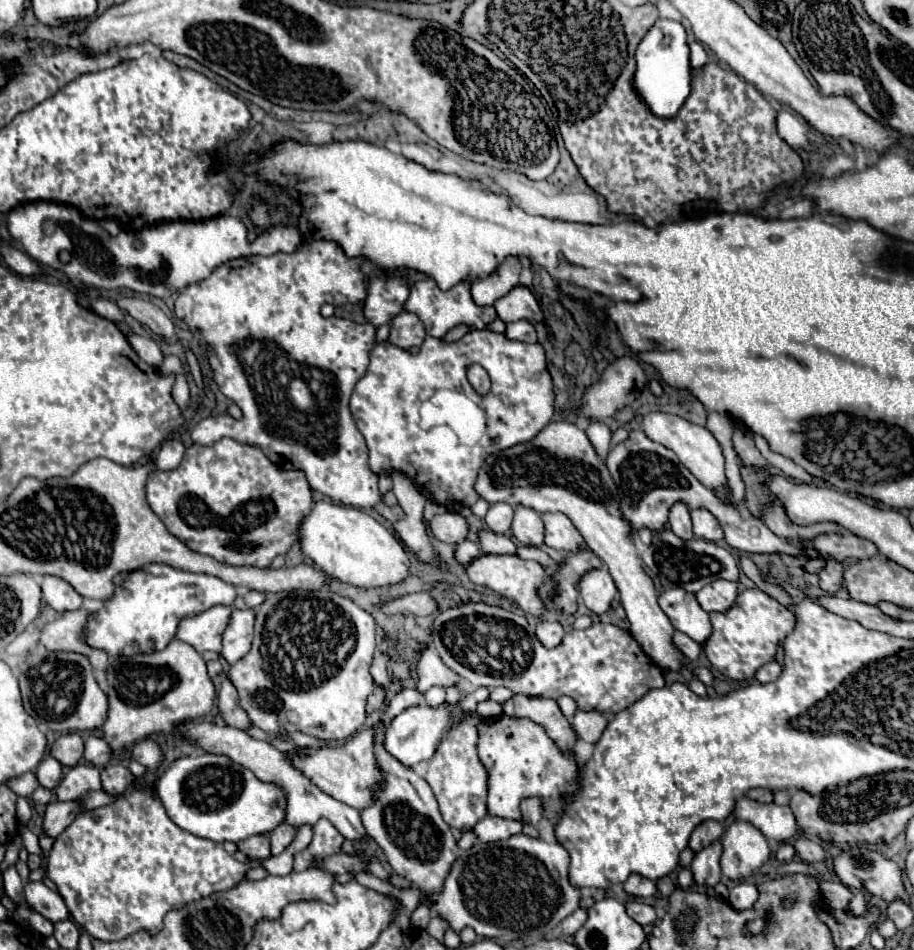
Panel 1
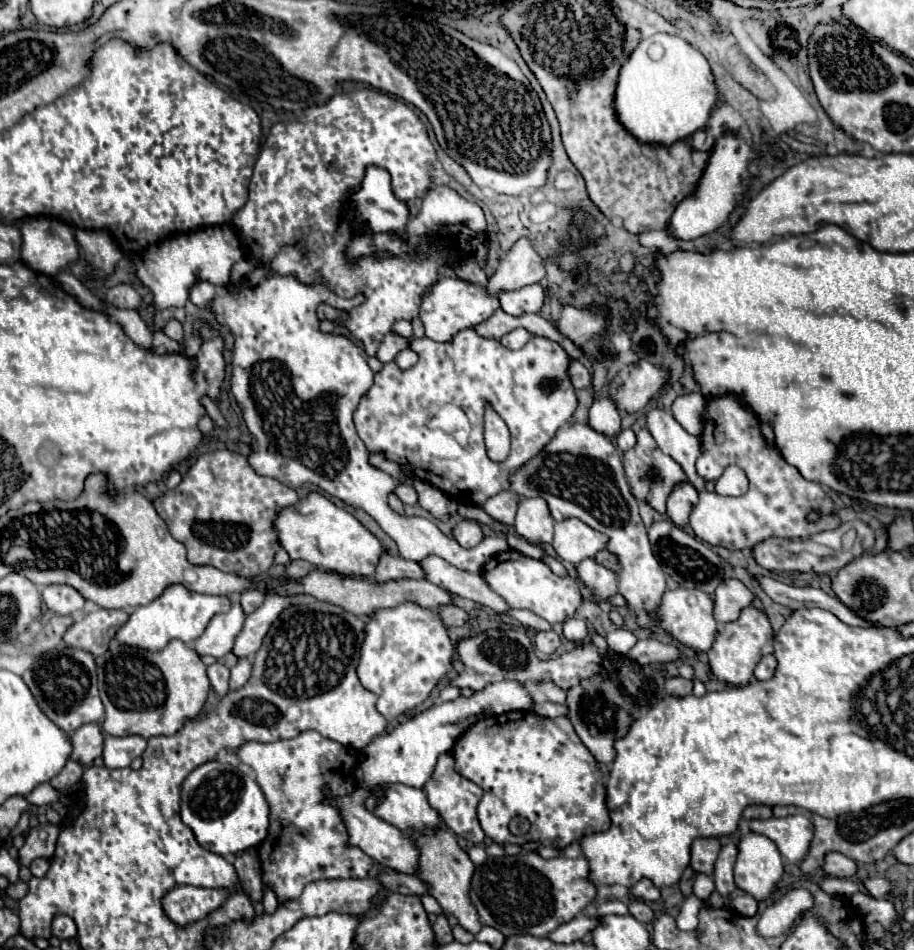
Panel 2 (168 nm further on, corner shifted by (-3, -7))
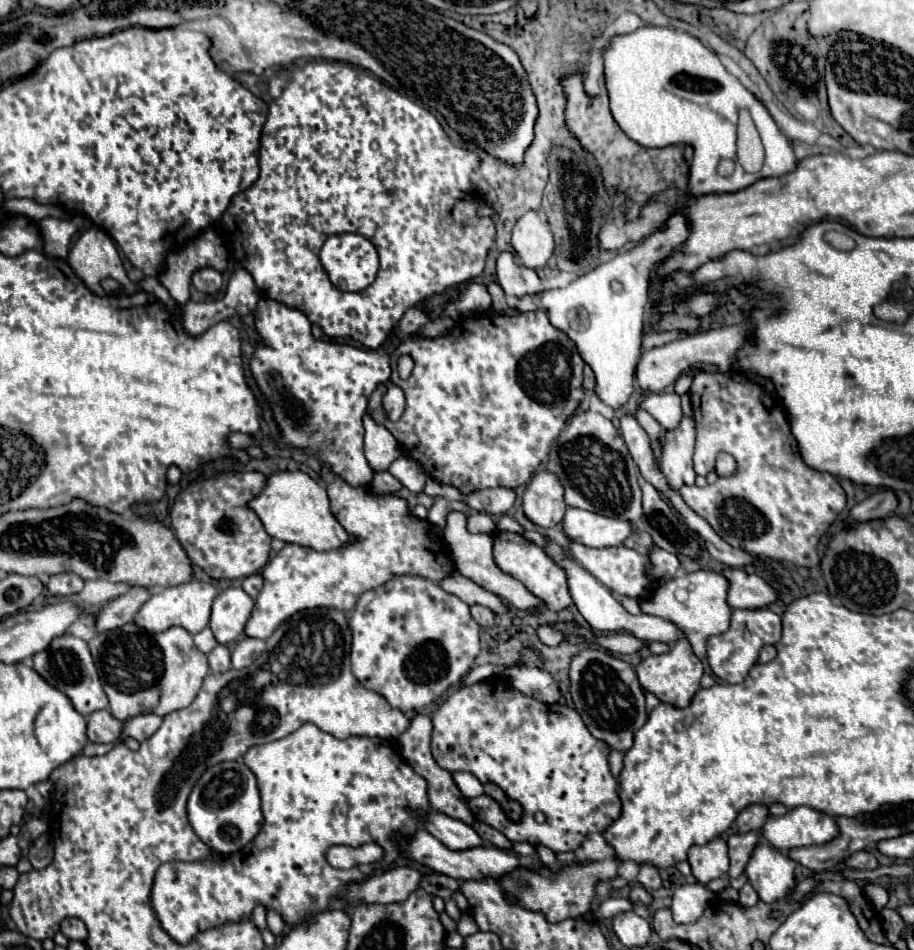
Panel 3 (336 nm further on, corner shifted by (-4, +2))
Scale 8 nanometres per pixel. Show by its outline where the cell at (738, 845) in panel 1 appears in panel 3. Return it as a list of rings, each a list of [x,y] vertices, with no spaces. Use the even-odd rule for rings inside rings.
[[[759,843],[745,867],[749,883],[765,903],[775,903],[795,885],[795,861],[767,843]]]

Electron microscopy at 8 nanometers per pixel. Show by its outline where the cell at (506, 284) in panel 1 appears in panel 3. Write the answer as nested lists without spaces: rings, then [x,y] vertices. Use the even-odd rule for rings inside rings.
[[[535,211],[525,213],[517,221],[511,245],[515,249],[519,265],[529,269],[545,267],[553,255],[553,235],[549,231],[549,225],[543,223]]]

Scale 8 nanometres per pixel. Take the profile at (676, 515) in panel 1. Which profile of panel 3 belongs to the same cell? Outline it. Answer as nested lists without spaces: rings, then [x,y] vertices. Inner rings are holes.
[[[683,417],[675,431],[667,431],[661,443],[661,471],[673,489],[681,489],[681,485],[695,483],[693,471],[693,445],[695,445],[695,423],[693,419]]]

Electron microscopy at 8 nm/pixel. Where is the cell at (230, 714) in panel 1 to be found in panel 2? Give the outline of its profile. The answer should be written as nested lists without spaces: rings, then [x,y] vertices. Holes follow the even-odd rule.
[[[240,658],[238,664],[230,672],[230,688],[238,690],[240,686],[244,686],[248,682],[250,674],[252,674],[252,662],[246,658]]]

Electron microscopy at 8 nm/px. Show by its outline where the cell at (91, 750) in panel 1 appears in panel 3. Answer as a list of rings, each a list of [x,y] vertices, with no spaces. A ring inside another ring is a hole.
[[[145,713],[145,715],[137,715],[137,717],[131,717],[123,723],[123,731],[121,731],[121,741],[125,741],[127,737],[133,737],[137,739],[139,743],[149,739],[161,725],[161,717],[153,715],[153,713]]]

